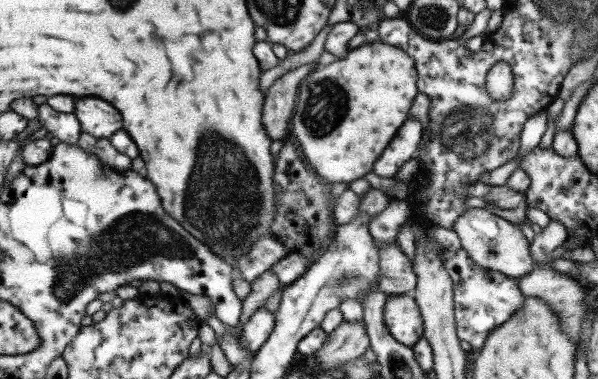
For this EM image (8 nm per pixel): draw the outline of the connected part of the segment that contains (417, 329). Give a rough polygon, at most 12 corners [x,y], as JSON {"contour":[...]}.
{"contour":[[390,297],[385,323],[392,337],[413,348],[425,336],[414,297]]}

